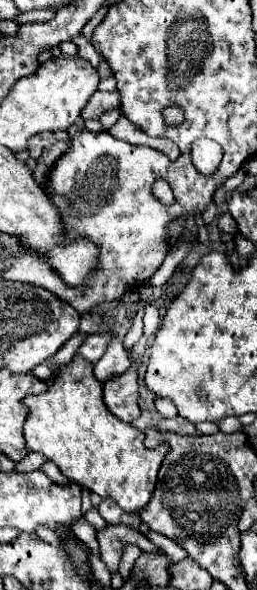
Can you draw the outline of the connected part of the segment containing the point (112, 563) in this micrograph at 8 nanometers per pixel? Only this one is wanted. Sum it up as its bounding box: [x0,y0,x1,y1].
[96,525,160,573]

